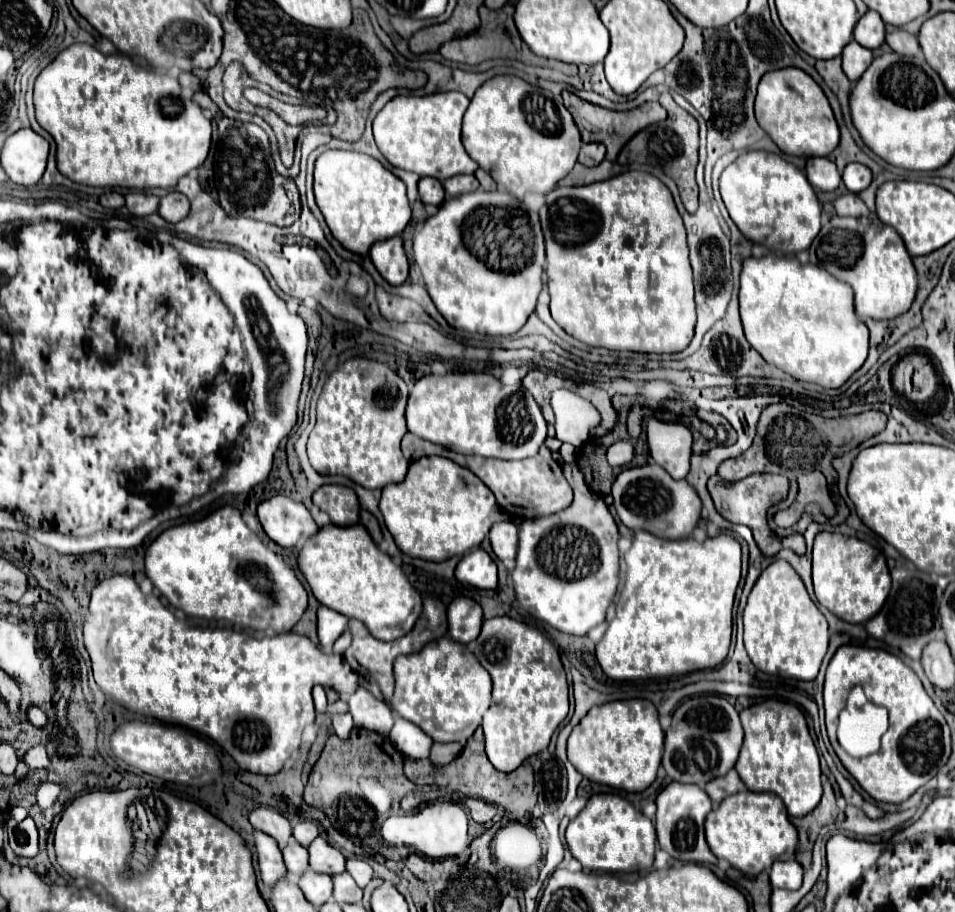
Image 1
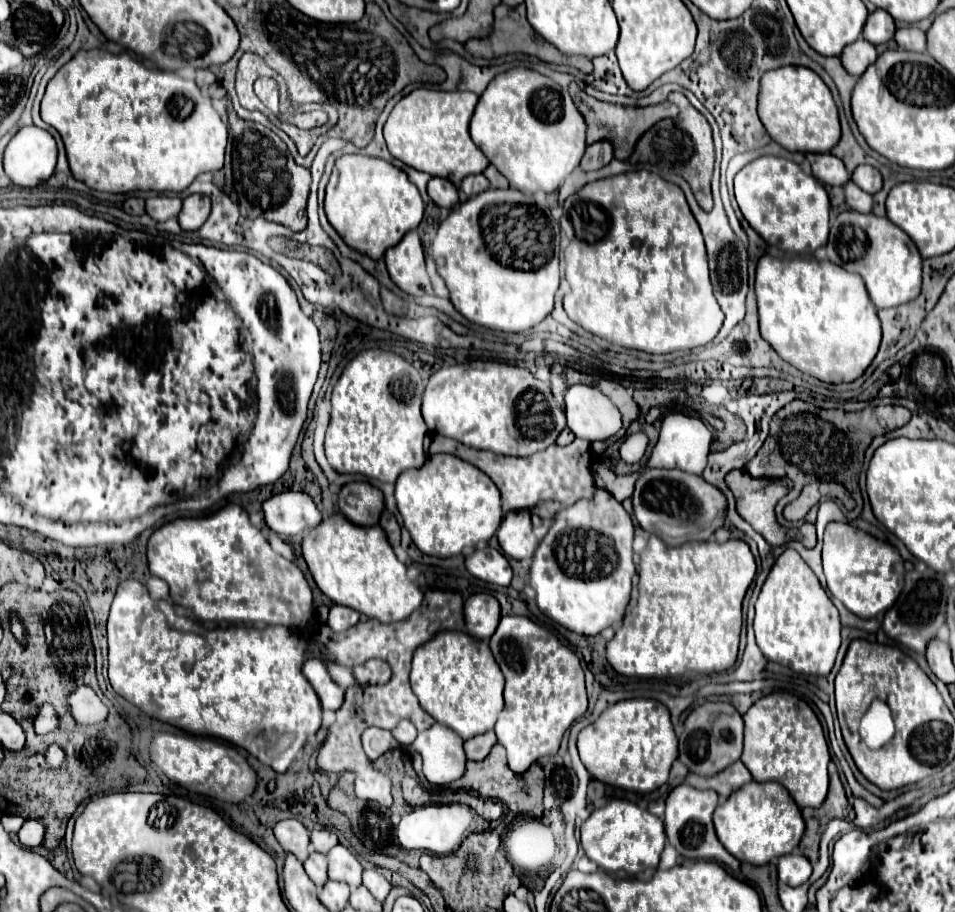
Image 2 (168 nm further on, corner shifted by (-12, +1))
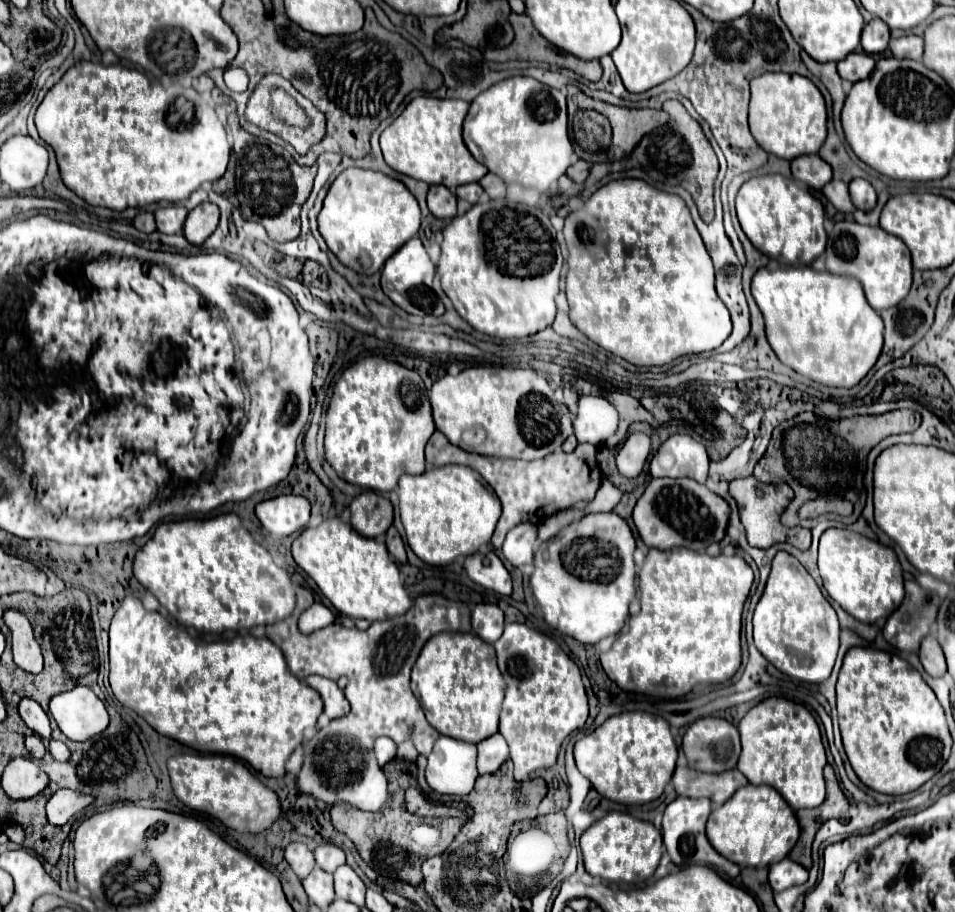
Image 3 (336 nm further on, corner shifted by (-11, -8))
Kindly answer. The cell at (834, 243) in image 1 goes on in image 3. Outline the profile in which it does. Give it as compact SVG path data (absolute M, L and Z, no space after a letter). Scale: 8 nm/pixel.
M838 221L828 235L824 255L826 271L834 275L856 277L864 287L868 303L876 311L894 307L908 295L908 289L912 285L912 261L908 247L898 237L886 233L880 227L860 225L856 221Z

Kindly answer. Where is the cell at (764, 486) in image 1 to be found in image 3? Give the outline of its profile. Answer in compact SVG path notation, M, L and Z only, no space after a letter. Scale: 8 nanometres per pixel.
M744 477L744 479L736 479L730 483L730 493L738 503L740 519L742 519L742 525L746 529L748 543L752 547L768 549L774 543L786 541L786 527L780 523L780 515L784 513L784 509L788 507L788 503L794 497L794 491L790 489L790 485L786 485L786 483L780 483L780 485L760 483L754 477Z

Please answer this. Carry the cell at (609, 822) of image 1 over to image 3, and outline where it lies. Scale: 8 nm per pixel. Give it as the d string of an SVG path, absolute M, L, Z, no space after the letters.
M608 813L596 821L582 837L582 859L586 871L606 881L646 881L654 875L662 857L662 833L648 821L634 819L628 813Z

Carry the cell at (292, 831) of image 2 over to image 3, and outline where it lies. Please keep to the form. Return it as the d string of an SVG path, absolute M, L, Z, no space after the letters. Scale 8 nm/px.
M290 843L288 847L286 847L286 861L290 863L290 867L292 867L292 871L300 877L300 879L304 879L304 877L308 877L308 873L314 869L314 855L312 855L312 851L304 845L304 843Z

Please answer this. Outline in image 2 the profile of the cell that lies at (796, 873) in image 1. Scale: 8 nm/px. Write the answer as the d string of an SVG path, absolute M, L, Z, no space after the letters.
M791 852L779 858L779 882L799 886L811 876L811 862L801 852Z

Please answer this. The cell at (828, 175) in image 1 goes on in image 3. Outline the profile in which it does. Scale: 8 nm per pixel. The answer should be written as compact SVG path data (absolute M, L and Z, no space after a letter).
M802 155L790 161L792 177L810 189L822 189L832 179L832 167L818 155Z

